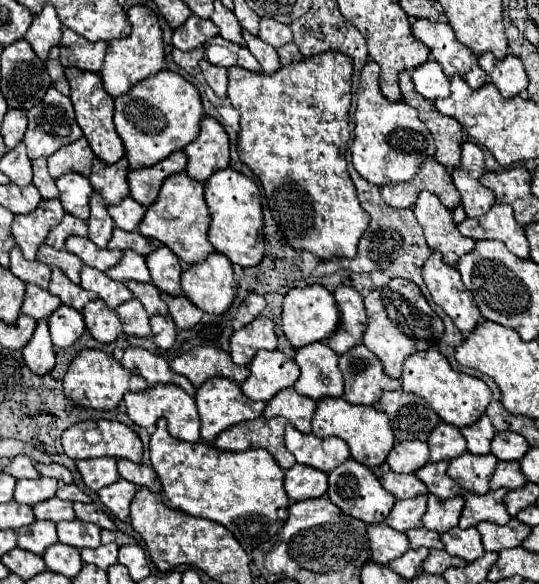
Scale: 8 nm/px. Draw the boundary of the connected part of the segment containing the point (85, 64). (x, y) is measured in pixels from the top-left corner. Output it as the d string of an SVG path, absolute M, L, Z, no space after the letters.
M63 28L59 50L61 50L63 66L77 66L81 70L99 72L103 66L107 42L89 42L83 36L79 36L77 32Z

